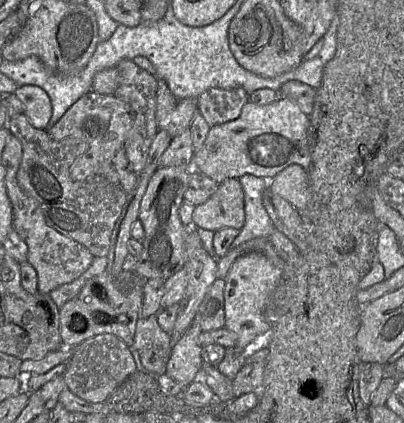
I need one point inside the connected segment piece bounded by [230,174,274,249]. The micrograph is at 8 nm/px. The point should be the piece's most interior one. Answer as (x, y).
(257, 223)

